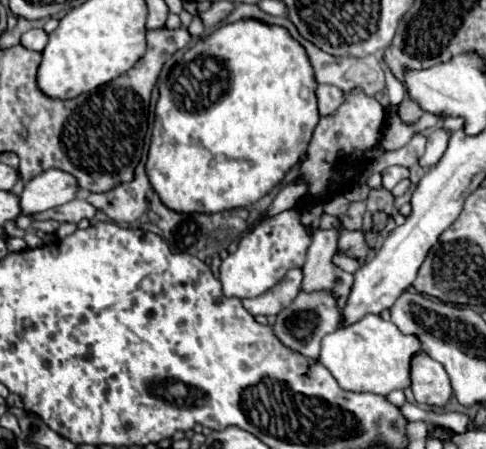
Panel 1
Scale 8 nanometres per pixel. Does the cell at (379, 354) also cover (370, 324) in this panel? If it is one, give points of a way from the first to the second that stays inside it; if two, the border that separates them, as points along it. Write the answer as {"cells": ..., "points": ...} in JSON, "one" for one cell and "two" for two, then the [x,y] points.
{"cells":"one","points":[[372,346],[362,326]]}

